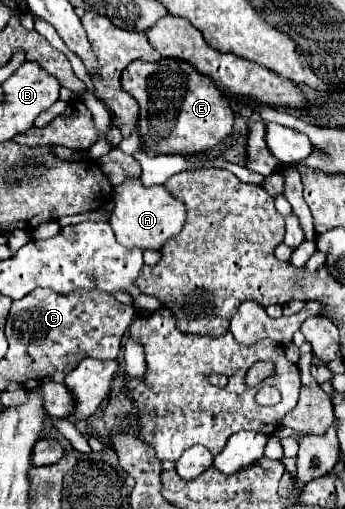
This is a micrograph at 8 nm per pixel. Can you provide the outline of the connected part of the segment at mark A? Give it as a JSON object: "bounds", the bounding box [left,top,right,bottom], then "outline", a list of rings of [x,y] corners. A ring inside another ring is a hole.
{"bounds":[108,179,184,249],"outline":[[[126,179],[126,183],[114,187],[114,211],[108,223],[112,225],[118,243],[122,243],[128,249],[162,249],[162,245],[170,237],[176,237],[182,231],[184,219],[184,203],[180,199],[174,199],[164,185],[144,187],[140,179]]]}

